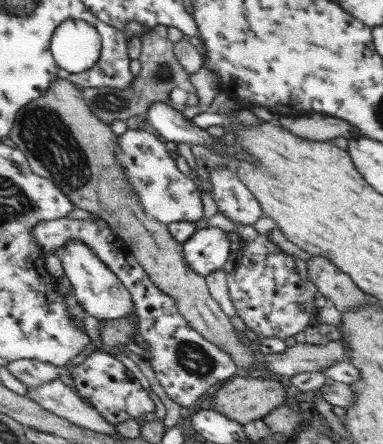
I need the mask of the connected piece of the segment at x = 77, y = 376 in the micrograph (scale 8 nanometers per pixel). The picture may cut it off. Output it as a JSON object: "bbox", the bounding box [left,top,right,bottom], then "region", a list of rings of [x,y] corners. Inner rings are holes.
{"bbox":[69,351,157,423],"region":[[[95,351],[69,372],[78,394],[103,413],[111,423],[125,423],[131,419],[145,421],[157,411],[157,403],[153,401],[151,392],[144,386],[142,379],[109,352]]]}

